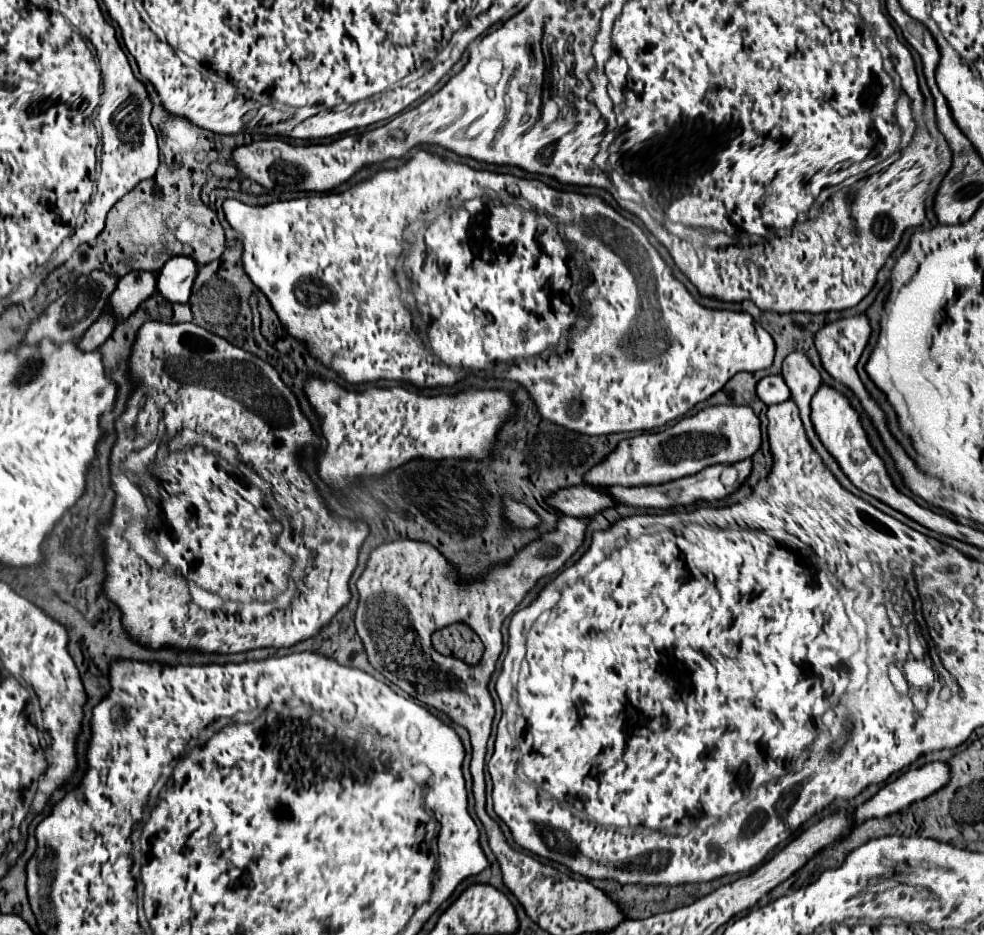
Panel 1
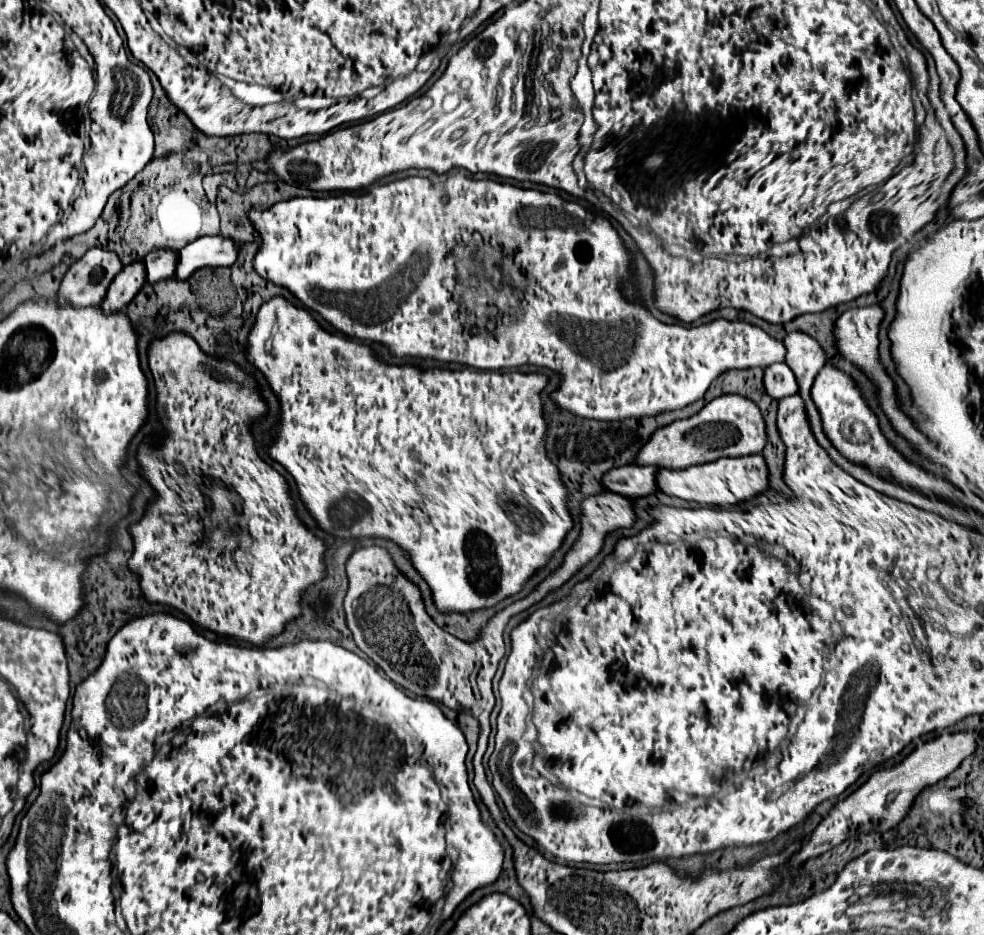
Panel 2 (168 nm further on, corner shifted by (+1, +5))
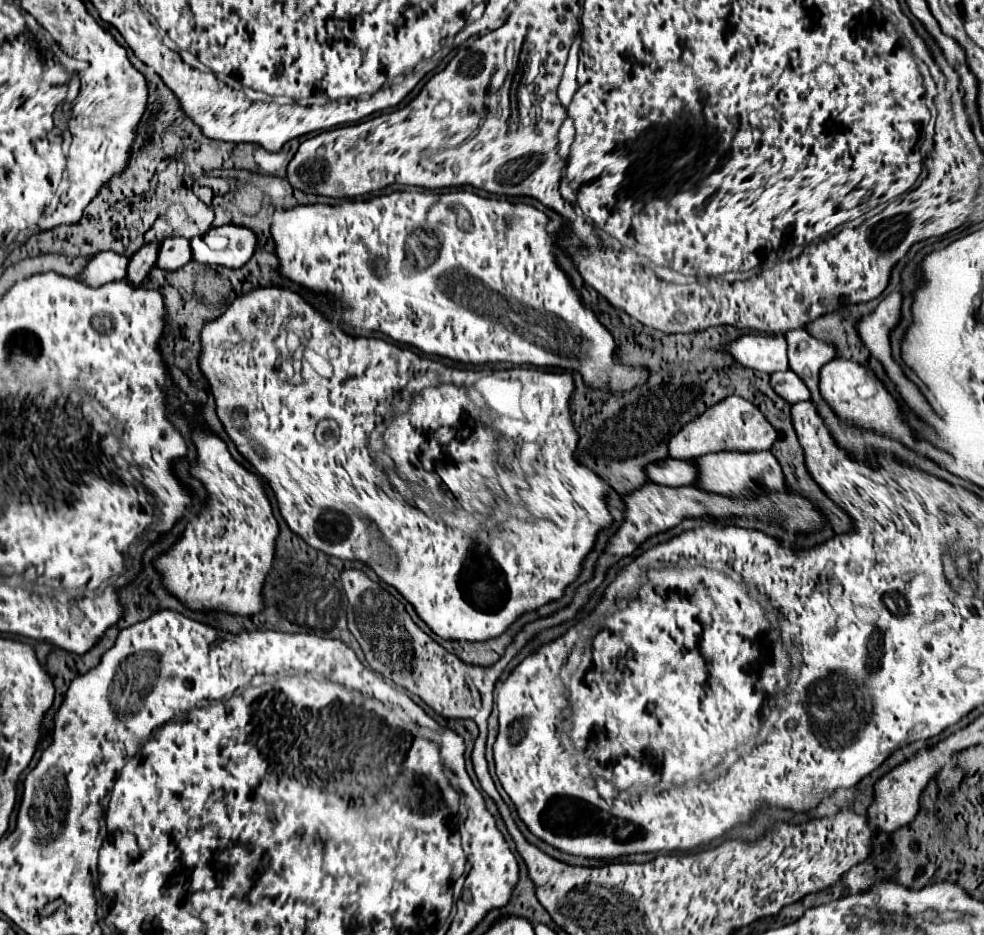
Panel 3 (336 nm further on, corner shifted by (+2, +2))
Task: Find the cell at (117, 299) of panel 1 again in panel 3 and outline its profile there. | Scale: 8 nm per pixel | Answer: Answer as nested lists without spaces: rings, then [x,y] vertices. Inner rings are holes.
[[[170,237],[170,239],[162,241],[156,265],[162,269],[168,269],[168,271],[176,271],[182,265],[186,265],[190,259],[192,259],[190,241],[184,237]]]

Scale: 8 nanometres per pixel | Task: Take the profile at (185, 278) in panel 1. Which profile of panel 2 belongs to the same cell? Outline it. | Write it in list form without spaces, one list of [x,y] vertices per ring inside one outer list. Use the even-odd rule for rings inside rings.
[[[207,236],[187,244],[179,252],[175,280],[185,282],[195,270],[205,266],[231,266],[237,260],[237,246],[223,236]]]

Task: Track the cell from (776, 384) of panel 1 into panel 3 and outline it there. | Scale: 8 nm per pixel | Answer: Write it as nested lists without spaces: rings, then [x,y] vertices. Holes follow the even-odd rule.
[[[794,371],[772,373],[772,375],[770,375],[770,381],[772,381],[774,391],[778,391],[778,395],[782,395],[782,399],[786,399],[786,401],[792,403],[792,405],[810,399],[808,387],[804,385],[804,381],[802,381]]]

